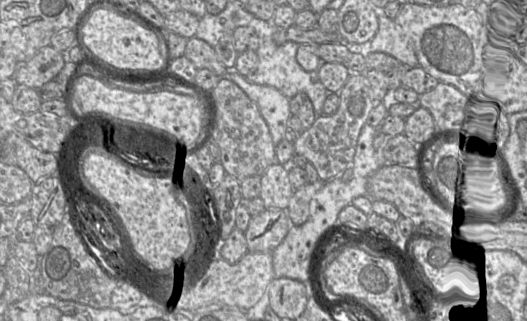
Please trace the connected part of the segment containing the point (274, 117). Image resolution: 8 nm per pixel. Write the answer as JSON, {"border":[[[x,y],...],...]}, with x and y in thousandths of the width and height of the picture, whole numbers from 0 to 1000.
{"border":[[[446,212],[444,218],[431,218],[419,243],[446,255],[488,327],[510,399],[522,455],[541,430],[550,364],[550,308],[520,271],[472,255],[465,240],[452,231]]]}

